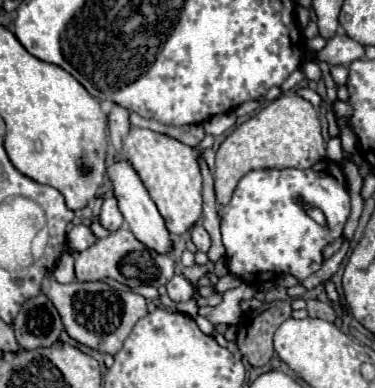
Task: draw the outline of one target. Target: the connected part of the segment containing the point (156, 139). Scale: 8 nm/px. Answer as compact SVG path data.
M130 128L124 144L122 156L132 162L138 176L142 178L150 198L154 200L158 212L162 214L166 228L170 234L186 234L202 216L202 174L198 166L198 158L206 148L214 144L212 136L206 136L196 148L178 142L172 136L158 134L146 128Z

